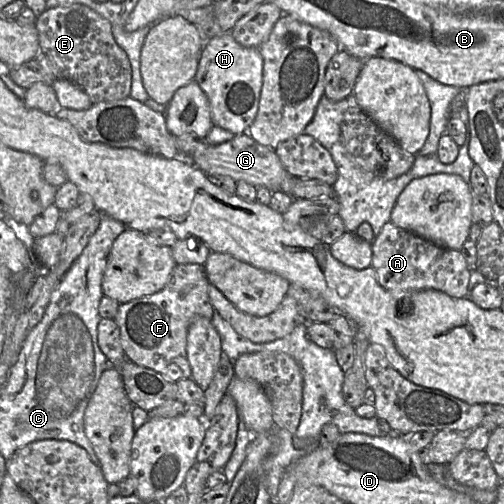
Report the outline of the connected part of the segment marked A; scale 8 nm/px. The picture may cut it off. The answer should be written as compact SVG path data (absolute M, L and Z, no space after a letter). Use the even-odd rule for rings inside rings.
M391 221L387 222L378 236L372 242L372 264L377 274L379 284L388 290L400 302L400 308L409 311L407 300L404 298L414 290L434 289L454 298L464 298L470 281L470 267L460 250L449 249L437 245L413 232L397 227Z

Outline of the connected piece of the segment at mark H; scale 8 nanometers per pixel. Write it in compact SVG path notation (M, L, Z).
M225 33L206 41L194 79L206 94L214 125L235 134L246 134L259 108L263 85L263 58L259 48L244 47Z

